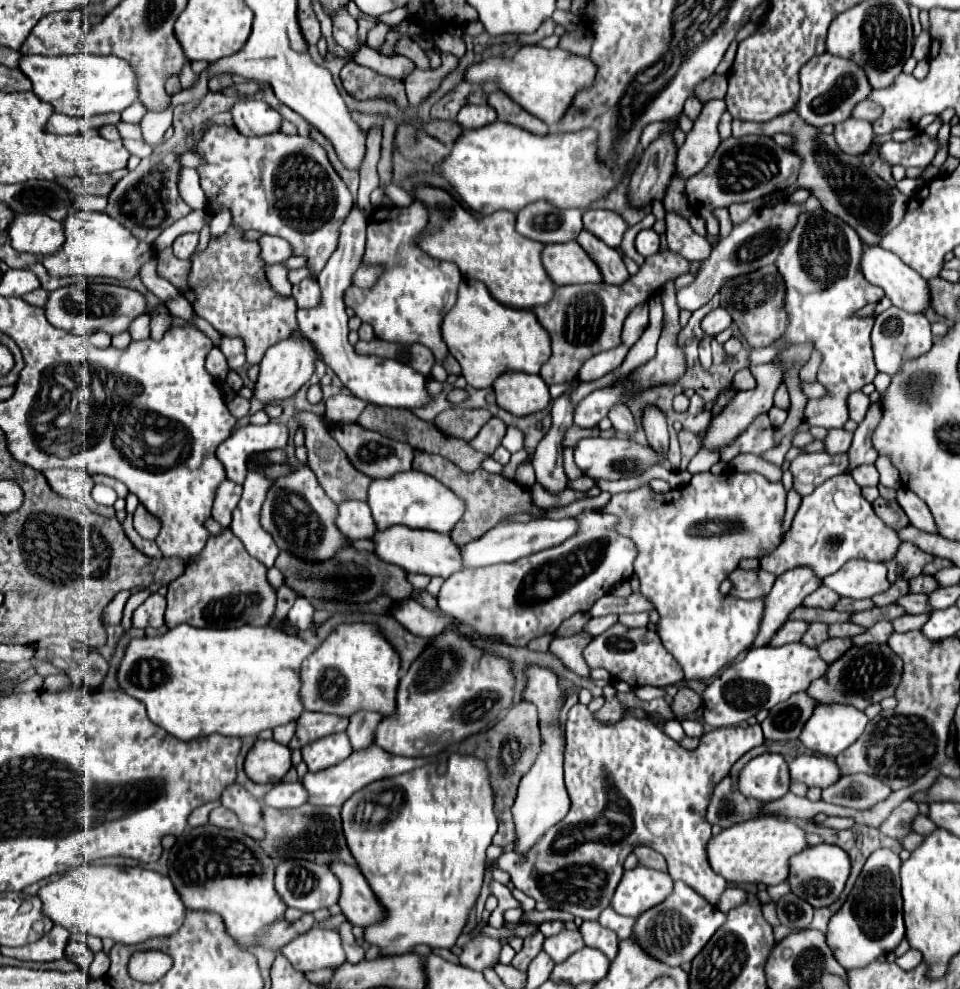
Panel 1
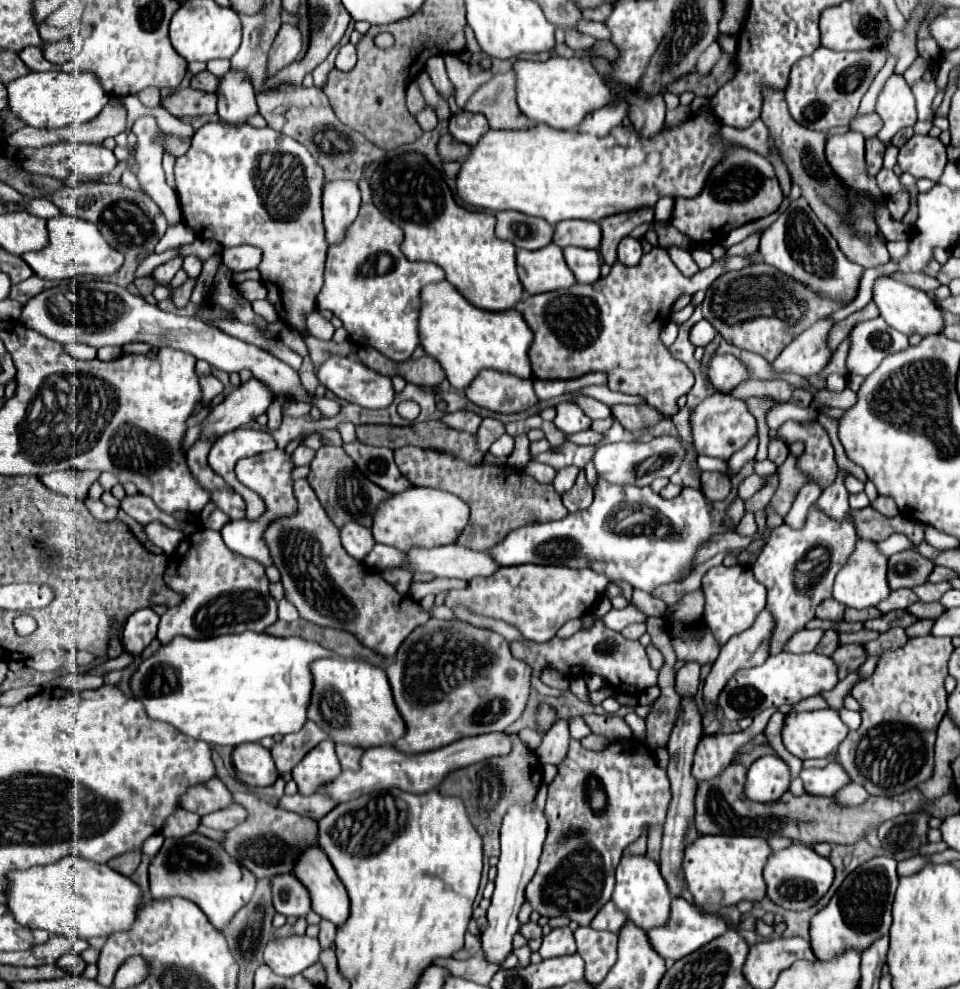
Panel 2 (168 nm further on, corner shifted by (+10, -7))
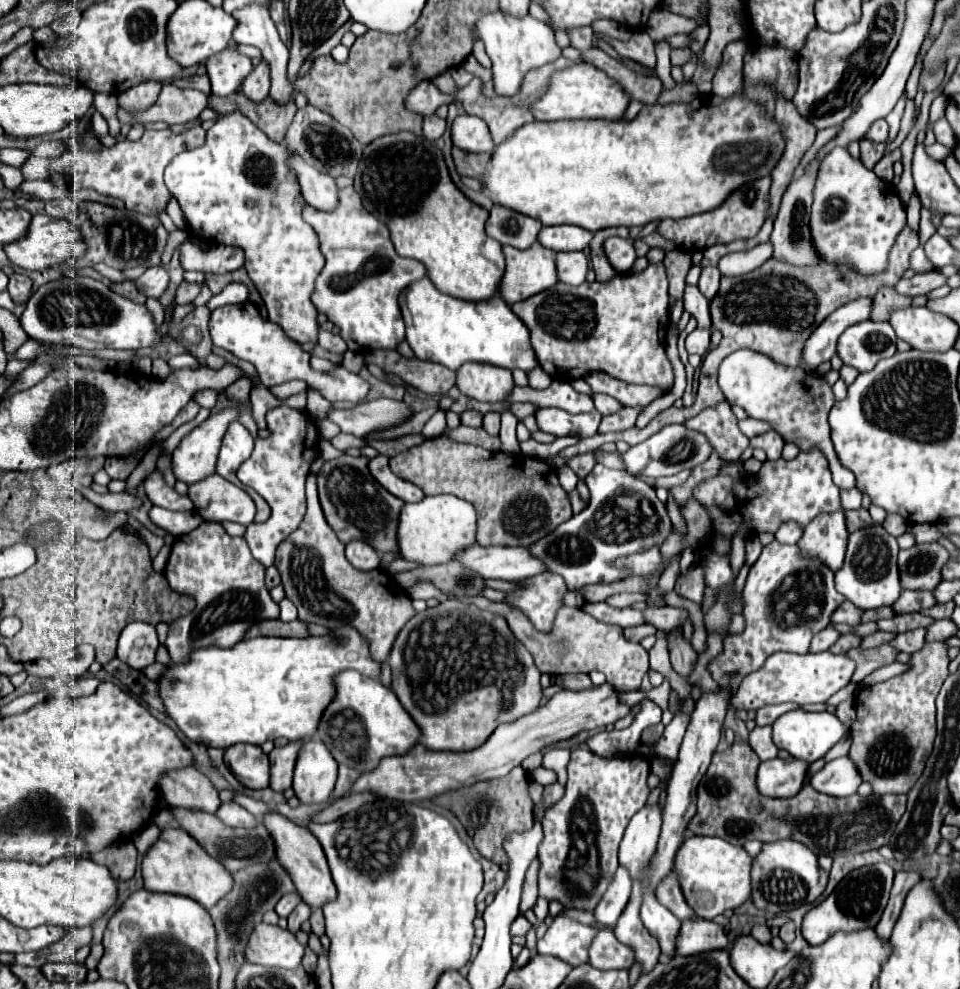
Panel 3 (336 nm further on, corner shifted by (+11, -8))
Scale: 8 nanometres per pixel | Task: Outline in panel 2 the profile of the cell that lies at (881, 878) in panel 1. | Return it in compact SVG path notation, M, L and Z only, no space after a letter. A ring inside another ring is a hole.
M876 856L848 874L838 892L832 896L830 904L820 910L810 922L810 944L816 958L832 960L850 948L864 952L876 940L888 936L896 886L896 860L890 856Z

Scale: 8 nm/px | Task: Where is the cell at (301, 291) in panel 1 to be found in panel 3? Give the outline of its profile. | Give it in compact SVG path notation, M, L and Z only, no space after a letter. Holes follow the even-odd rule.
M319 331L319 345L321 345L325 351L339 353L339 355L343 355L343 353L347 351L345 341L343 341L339 335L331 335L329 331Z

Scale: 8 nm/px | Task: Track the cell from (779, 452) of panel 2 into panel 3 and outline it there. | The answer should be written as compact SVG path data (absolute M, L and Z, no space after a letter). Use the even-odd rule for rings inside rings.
M765 431L751 439L751 447L763 449L767 453L767 459L779 459L783 445L785 445L785 441L777 431Z

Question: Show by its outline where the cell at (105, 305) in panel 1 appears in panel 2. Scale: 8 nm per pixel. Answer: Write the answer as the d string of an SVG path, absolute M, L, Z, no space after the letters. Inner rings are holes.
M68 280L62 286L48 288L42 294L34 296L22 310L20 322L34 328L36 332L44 334L46 338L60 342L60 344L88 344L94 348L102 346L124 346L128 342L148 342L150 346L162 348L172 346L182 352L196 356L198 360L210 362L214 368L224 372L240 372L248 368L260 380L266 380L274 394L290 394L290 400L312 402L320 408L322 416L334 416L340 410L340 404L330 398L316 398L310 396L298 380L298 372L292 370L282 360L274 358L272 354L264 352L258 346L246 344L226 332L204 324L192 316L178 316L162 312L158 306L148 304L144 298L130 294L126 288L120 288L110 282L86 282L80 284L76 280Z

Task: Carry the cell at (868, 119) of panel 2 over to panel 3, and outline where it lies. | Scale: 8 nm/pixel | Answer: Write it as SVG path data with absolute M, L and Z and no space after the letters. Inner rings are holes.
M881 119L881 121L873 123L873 127L867 133L867 139L877 141L877 143L887 143L887 139L889 139L889 125L887 125L887 121Z

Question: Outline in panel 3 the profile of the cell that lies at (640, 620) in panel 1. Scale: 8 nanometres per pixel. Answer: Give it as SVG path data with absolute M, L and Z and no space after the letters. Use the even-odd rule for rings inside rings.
M645 623L645 625L639 625L639 627L627 627L625 629L625 639L633 641L633 643L639 643L647 635L655 635L655 633L657 633L657 629L651 623Z

